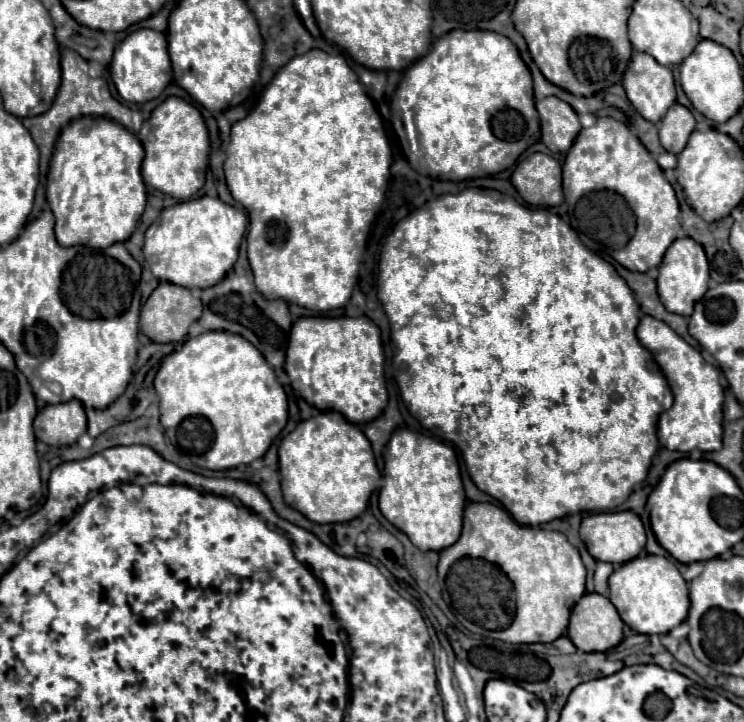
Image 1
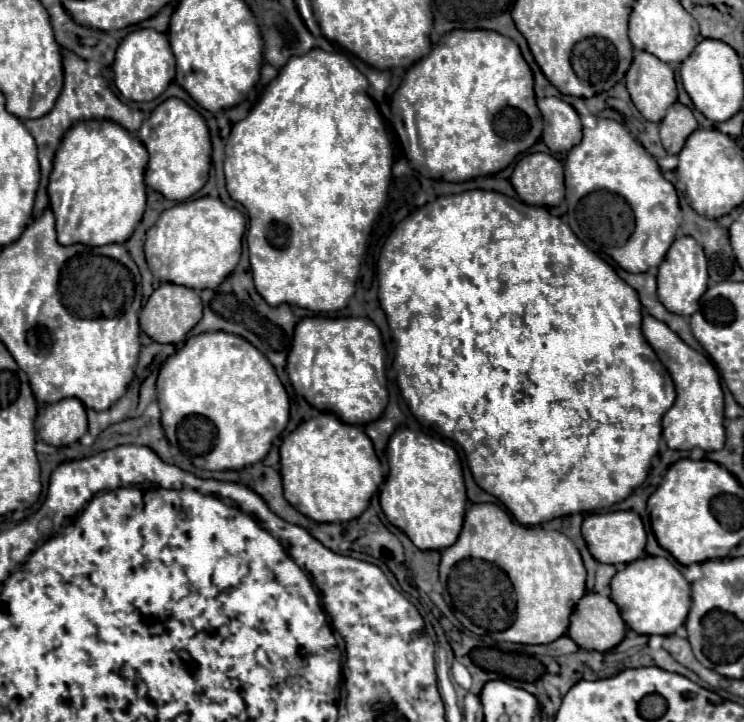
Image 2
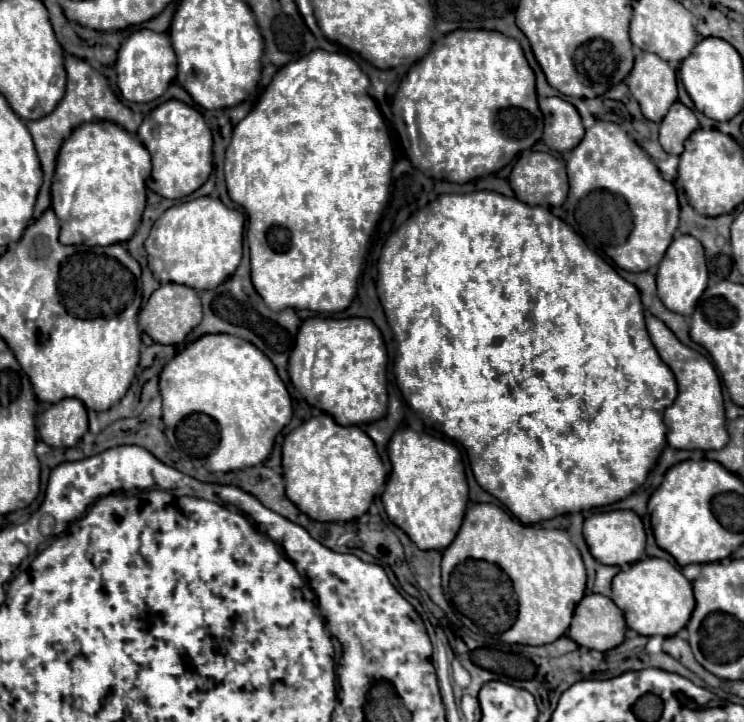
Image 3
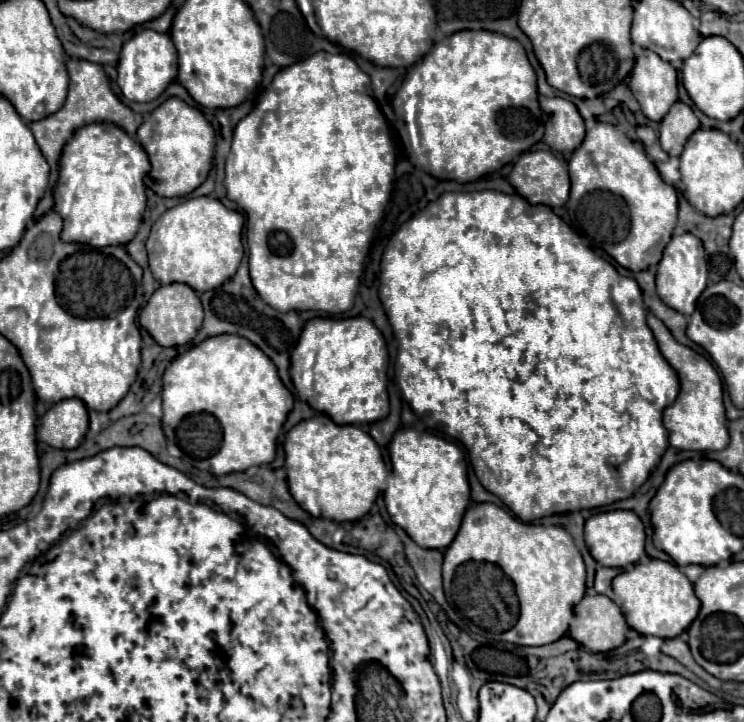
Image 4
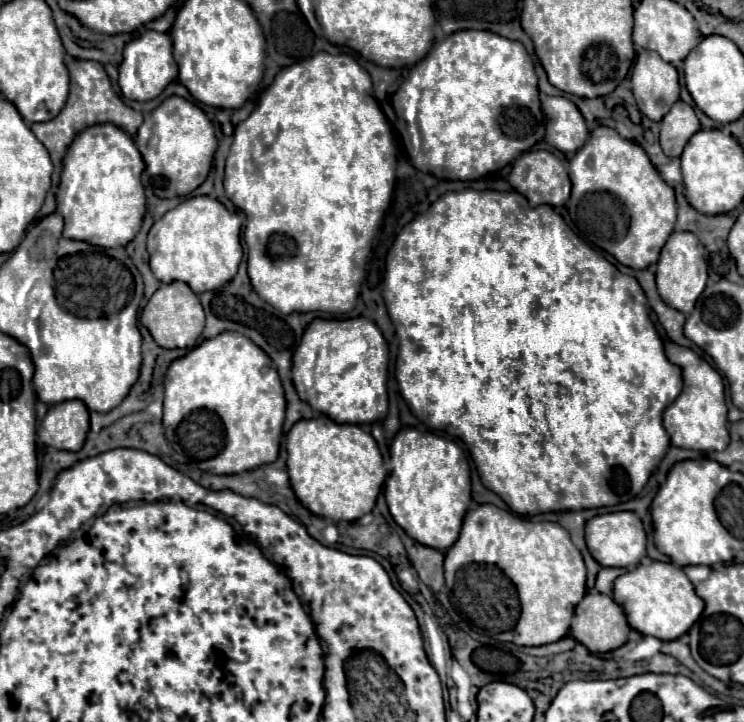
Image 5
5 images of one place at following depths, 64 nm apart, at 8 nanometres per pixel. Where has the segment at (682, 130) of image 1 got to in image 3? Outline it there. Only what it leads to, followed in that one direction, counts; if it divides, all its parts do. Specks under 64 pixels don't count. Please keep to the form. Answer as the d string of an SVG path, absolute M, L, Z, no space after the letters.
M674 102L660 124L660 144L668 154L680 154L684 140L698 128L698 118L682 102Z

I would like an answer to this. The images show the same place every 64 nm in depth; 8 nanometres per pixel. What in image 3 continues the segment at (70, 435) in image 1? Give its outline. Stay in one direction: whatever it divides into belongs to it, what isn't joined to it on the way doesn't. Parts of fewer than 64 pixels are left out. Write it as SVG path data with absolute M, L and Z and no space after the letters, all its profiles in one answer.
M60 400L38 416L38 436L54 448L74 446L88 430L88 416L80 400Z

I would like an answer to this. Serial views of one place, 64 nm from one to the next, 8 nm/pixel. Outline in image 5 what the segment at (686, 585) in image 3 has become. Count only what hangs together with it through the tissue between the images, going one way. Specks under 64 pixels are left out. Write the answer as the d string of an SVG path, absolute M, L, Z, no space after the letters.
M645 559L638 568L622 574L614 582L614 602L624 610L628 624L640 634L658 640L676 640L690 630L704 610L704 600L694 592L692 582L681 567L673 563Z

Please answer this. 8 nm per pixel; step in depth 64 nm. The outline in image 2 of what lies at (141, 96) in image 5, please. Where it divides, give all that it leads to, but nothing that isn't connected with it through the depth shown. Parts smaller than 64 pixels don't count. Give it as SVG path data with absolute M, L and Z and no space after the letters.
M142 28L130 32L116 50L114 60L114 82L120 94L134 102L148 102L158 98L166 86L174 80L176 74L176 60L172 56L172 48L168 44L168 36L156 32L152 28Z

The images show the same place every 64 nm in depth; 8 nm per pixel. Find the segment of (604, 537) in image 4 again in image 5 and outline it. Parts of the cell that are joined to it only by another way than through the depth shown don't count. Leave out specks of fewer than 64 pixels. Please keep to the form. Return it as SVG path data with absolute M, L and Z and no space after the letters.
M608 512L586 522L586 544L592 552L592 558L602 566L634 568L646 554L646 532L634 512Z

